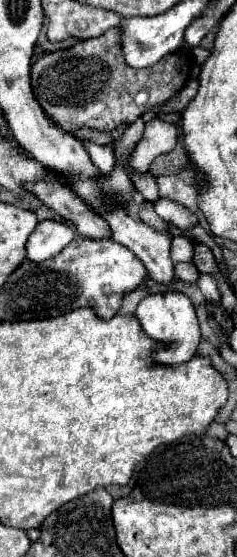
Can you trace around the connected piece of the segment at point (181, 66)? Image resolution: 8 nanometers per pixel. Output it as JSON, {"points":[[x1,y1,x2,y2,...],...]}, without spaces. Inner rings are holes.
{"points":[[110,28,94,40,82,40,66,50,48,52,42,58,38,58,32,66,32,90,34,90,34,96,40,102,40,106,46,110,46,114,56,124,60,124,66,132,76,132,84,126,110,132,110,130,116,130,120,124,136,122,136,118,142,116,146,110,160,106,160,104,168,102,170,98,174,98,188,82,190,70,192,70,192,56,190,56,190,52,180,52,180,50,172,52,170,56,164,56,158,64,154,64,150,68,142,68,142,70,130,68,122,56,120,28],[142,90,148,94,148,102,144,106,138,106,134,96]]}

